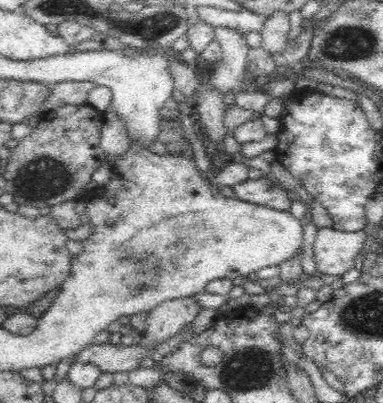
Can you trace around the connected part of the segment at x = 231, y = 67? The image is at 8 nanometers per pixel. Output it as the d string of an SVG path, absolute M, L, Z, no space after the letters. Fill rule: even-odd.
M215 28L215 32L215 40L222 50L221 58L215 62L218 68L208 73L210 83L223 93L235 91L251 73L247 59L252 48L247 42L247 36L239 30Z

